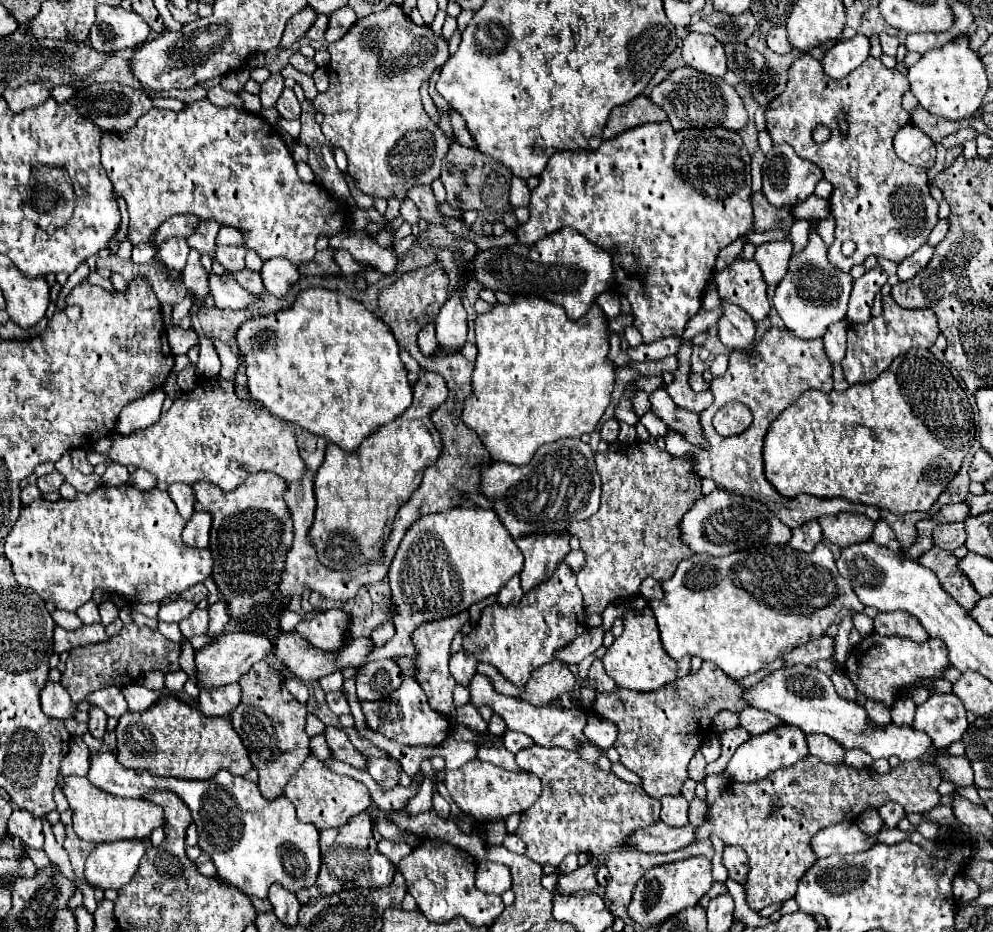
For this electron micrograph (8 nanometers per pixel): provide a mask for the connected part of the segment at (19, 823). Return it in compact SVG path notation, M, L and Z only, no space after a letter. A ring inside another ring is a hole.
M15 808L7 820L7 832L19 836L29 848L43 848L43 824L41 818Z

